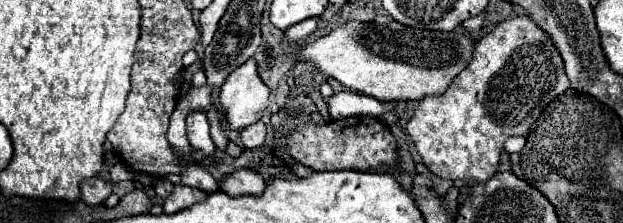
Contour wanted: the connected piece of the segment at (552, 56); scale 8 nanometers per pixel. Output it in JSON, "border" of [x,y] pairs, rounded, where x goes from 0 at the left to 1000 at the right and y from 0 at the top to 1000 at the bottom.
{"border":[[[822,76],[793,121],[780,166],[774,166],[764,211],[751,300],[729,345],[722,390],[706,426],[687,426],[674,453],[665,498],[655,596],[681,722],[681,740],[703,794],[713,803],[758,803],[780,812],[799,758],[799,713],[806,650],[819,605],[844,605],[854,552],[867,525],[883,453],[902,426],[915,390],[915,363],[905,327],[905,274],[883,184],[883,157],[873,148],[857,85],[851,76]]]}

